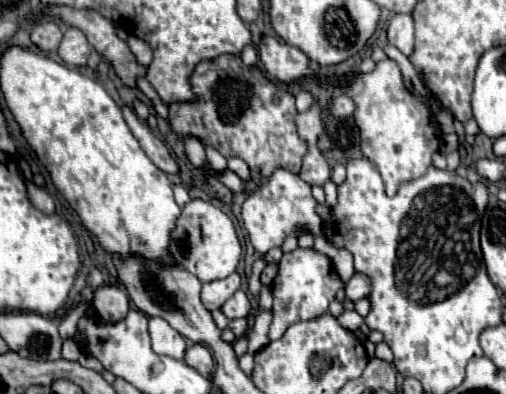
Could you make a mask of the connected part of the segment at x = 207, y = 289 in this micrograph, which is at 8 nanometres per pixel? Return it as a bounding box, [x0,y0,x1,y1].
[201,273,241,311]

